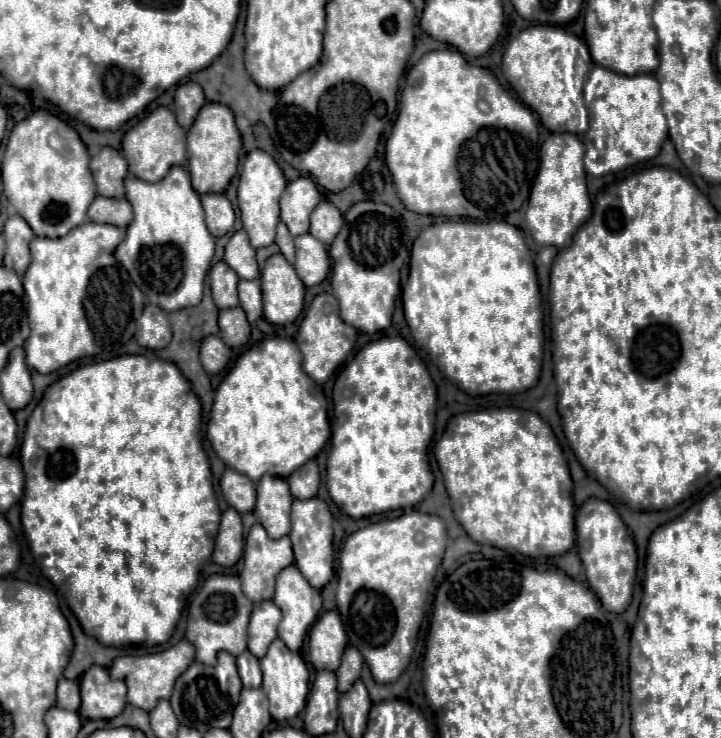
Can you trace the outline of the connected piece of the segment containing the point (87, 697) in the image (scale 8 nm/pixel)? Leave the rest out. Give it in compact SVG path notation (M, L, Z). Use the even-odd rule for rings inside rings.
M93 665L81 679L81 709L85 719L113 719L127 703L127 687L123 681L113 681L105 667Z

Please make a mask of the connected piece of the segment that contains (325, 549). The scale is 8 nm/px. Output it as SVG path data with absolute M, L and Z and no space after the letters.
M313 497L313 499L295 499L293 511L291 511L291 535L293 553L295 553L295 565L297 569L313 583L313 587L323 589L335 575L335 551L333 551L333 517L325 501Z

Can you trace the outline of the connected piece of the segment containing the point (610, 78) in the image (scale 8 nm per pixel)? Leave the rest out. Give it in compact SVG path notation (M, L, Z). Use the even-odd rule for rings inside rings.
M597 65L583 87L583 95L589 109L589 131L583 135L585 171L589 175L603 177L647 161L659 153L663 141L671 140L661 111L659 83L653 75L627 77Z

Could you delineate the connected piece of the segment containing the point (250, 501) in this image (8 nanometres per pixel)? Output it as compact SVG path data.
M227 469L221 477L221 491L233 509L239 513L249 513L255 507L255 483L233 469Z

